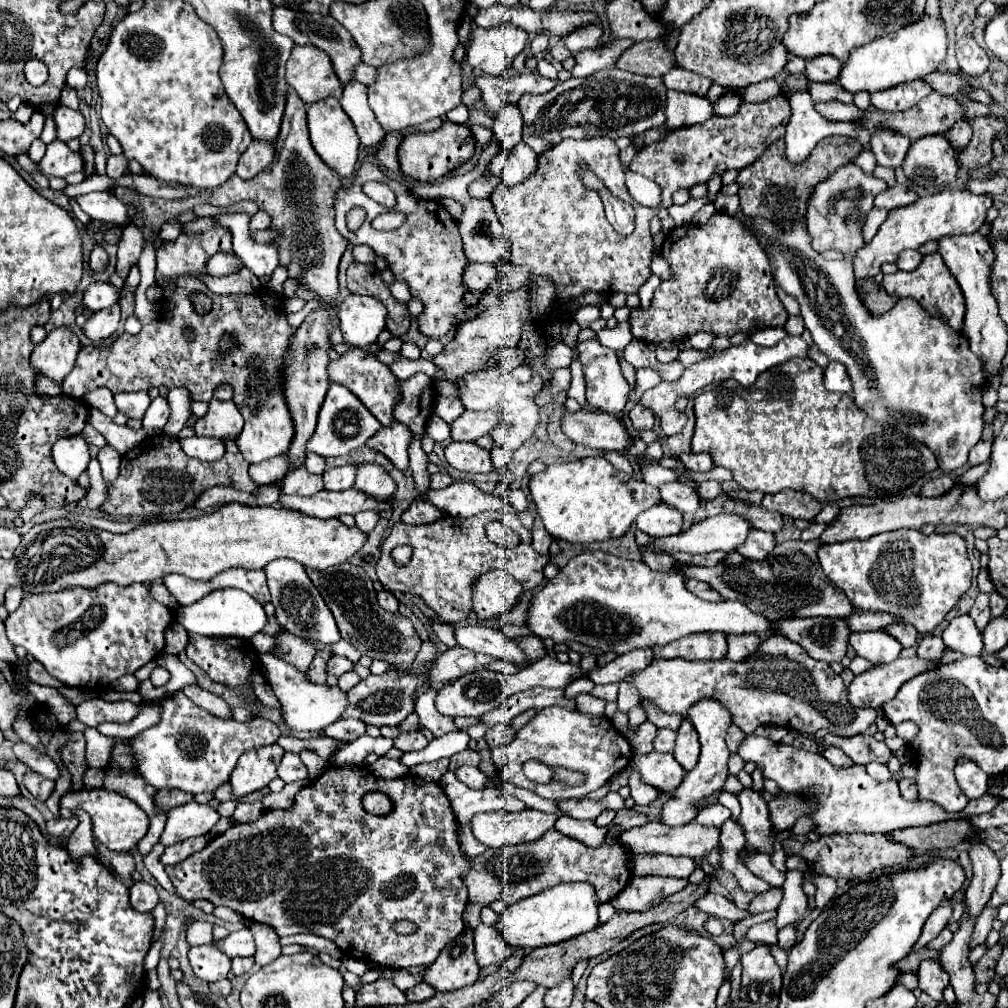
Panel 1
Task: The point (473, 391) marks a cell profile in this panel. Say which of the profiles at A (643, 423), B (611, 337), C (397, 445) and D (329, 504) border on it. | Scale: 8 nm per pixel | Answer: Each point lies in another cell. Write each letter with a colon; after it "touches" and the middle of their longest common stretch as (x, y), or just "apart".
A: apart
B: apart
C: apart
D: apart

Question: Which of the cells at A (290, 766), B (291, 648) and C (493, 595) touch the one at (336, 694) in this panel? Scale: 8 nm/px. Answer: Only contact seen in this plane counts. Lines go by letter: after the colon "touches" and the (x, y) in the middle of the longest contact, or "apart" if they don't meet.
A: apart
B: touches (291, 665)
C: apart

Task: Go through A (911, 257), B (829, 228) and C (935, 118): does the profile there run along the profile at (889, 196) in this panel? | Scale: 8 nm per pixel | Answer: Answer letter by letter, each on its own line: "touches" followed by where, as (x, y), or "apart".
A: apart
B: touches (877, 195)
C: apart

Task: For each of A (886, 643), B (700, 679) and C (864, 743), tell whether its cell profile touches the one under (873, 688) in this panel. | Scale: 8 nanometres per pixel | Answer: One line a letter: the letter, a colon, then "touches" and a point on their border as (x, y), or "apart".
A: touches (886, 662)
B: touches (855, 705)
C: apart

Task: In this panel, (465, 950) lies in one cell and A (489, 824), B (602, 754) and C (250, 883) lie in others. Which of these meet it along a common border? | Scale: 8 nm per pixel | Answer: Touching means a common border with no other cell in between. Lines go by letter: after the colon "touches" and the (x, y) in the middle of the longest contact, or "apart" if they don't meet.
A: apart
B: apart
C: touches (446, 946)

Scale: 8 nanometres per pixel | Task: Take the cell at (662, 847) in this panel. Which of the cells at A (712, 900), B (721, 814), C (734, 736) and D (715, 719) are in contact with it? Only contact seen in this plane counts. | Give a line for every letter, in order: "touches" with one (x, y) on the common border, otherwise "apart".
A: apart
B: touches (706, 825)
C: apart
D: touches (675, 825)

